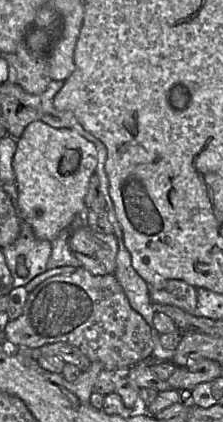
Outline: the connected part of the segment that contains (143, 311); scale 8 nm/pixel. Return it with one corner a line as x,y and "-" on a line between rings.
115,226
114,235
118,241
118,252
116,256
116,269
113,275
122,286
131,307
152,326
156,311
149,296
150,284
133,268
131,254
124,244
122,228

